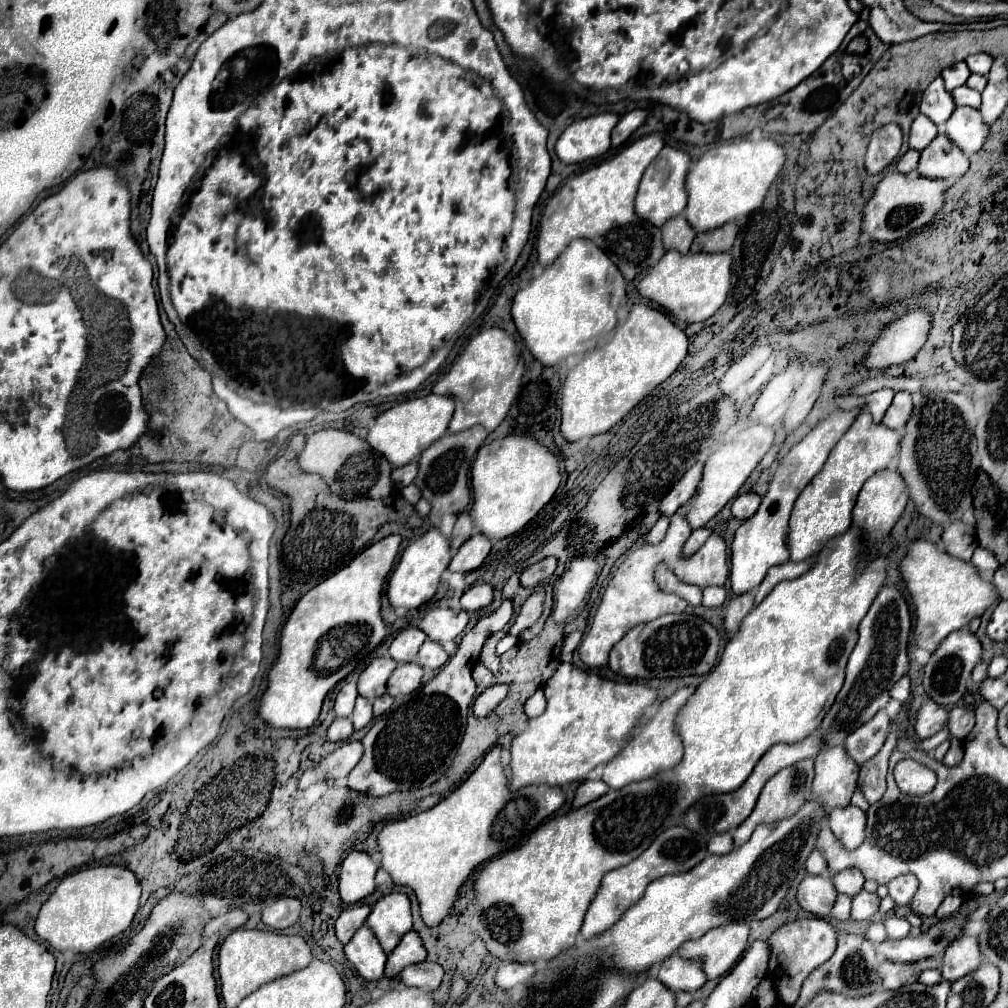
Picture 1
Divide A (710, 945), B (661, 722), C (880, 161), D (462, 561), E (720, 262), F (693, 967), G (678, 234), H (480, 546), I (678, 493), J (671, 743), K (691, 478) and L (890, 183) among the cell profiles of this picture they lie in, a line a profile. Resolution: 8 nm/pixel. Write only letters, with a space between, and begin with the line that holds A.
A
B J
C
D H
E
F
G
I K
L

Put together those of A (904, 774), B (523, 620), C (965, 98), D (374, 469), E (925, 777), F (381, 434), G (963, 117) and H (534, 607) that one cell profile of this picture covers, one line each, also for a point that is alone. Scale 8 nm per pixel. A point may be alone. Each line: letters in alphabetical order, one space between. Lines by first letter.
A E
B H
C
D
F
G

